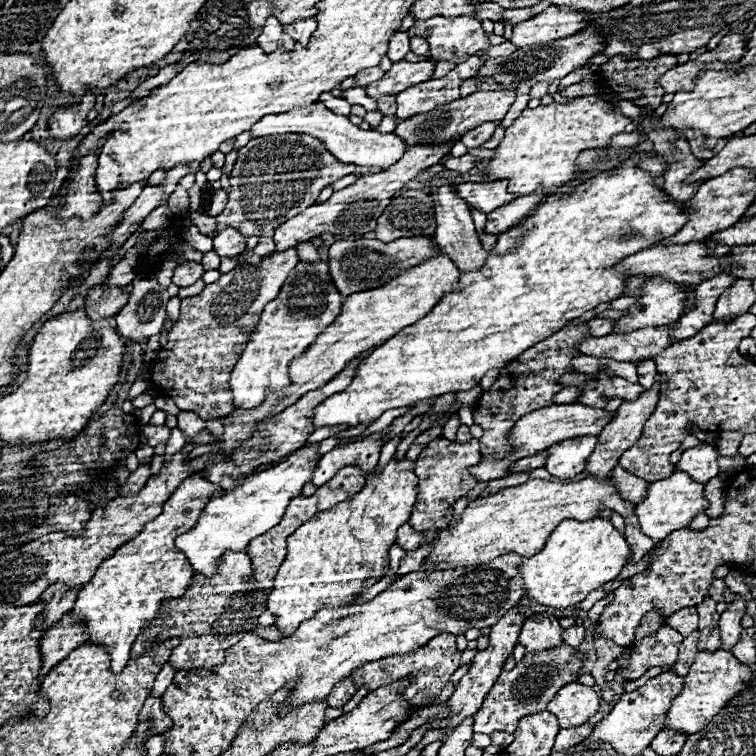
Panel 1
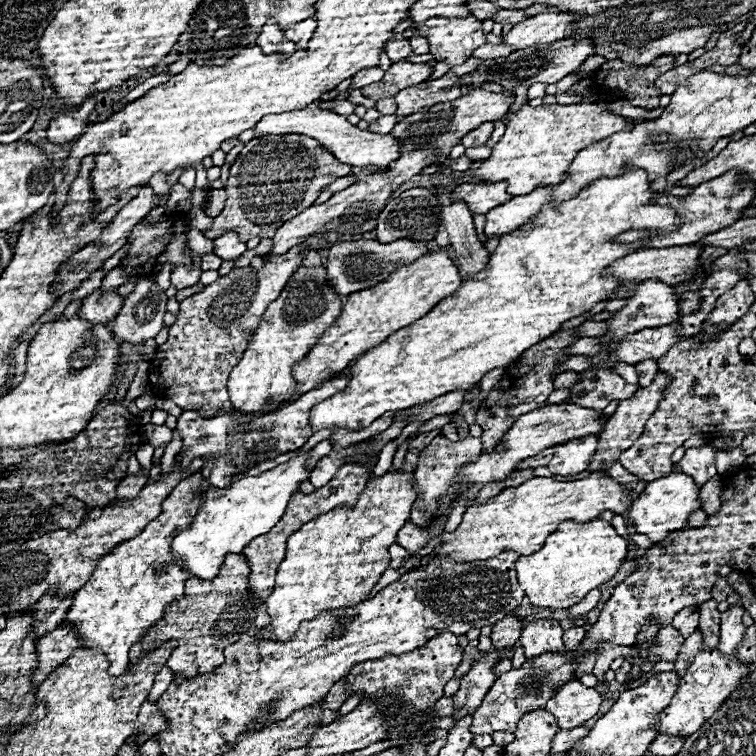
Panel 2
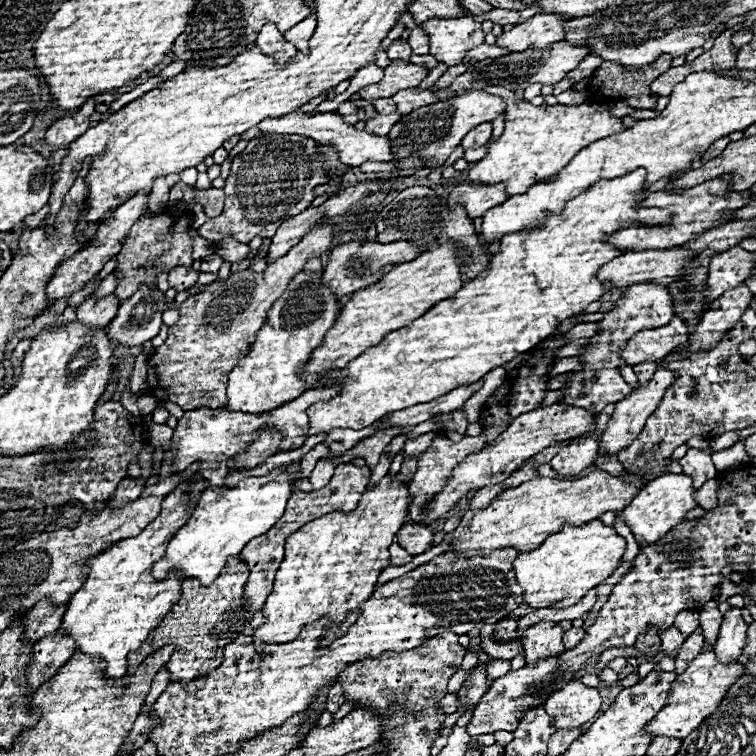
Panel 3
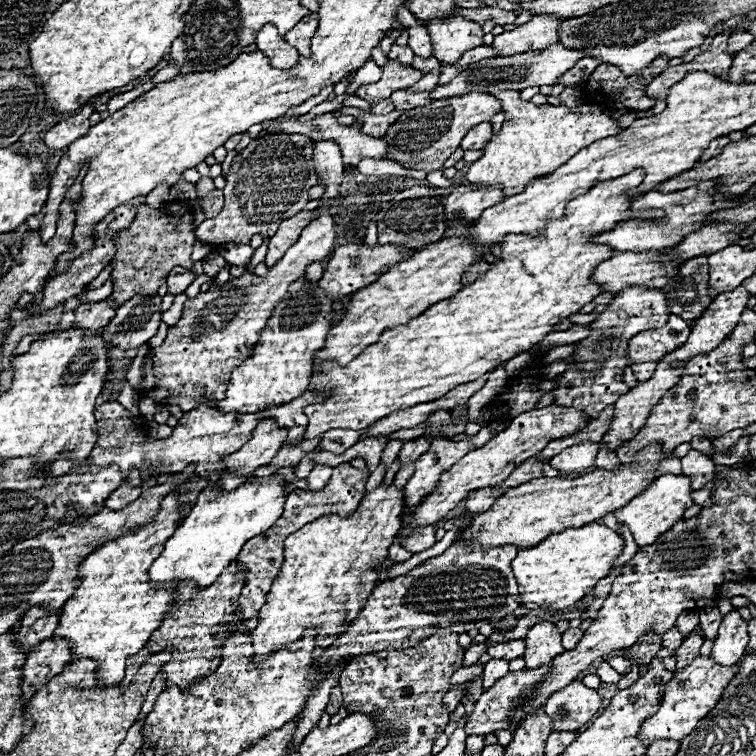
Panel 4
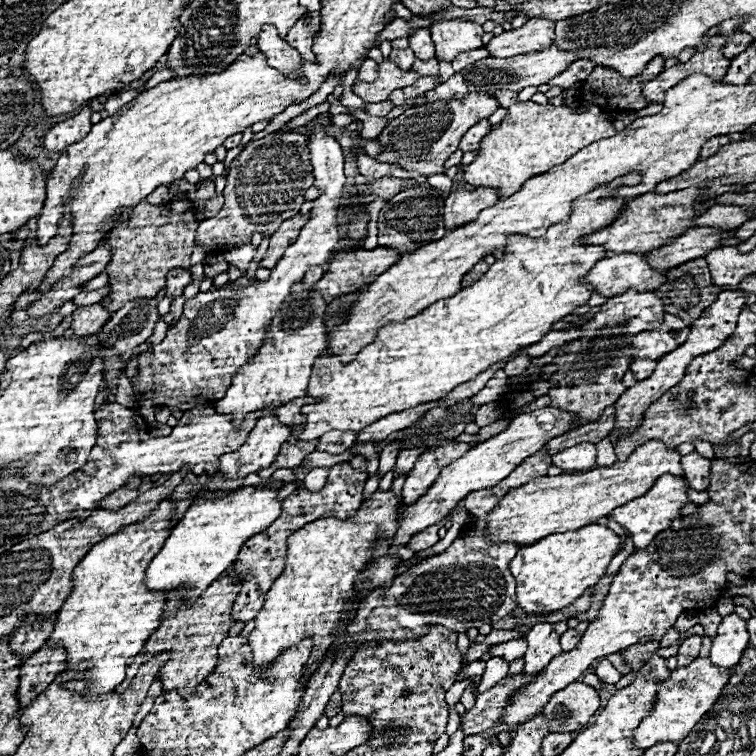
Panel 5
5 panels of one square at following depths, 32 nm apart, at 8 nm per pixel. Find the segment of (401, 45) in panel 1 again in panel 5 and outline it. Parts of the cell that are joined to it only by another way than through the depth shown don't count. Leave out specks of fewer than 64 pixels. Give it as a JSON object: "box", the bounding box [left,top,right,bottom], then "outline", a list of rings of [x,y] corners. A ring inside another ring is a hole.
{"box":[390,48,416,68],"outline":[[[406,48],[406,50],[392,50],[390,60],[394,60],[400,68],[412,68],[416,56],[414,56],[414,52],[410,52],[410,48]]]}

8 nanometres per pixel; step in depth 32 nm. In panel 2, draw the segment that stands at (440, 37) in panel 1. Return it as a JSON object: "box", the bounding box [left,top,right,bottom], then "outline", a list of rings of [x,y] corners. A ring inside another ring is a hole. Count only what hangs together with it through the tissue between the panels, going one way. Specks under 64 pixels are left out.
{"box":[403,16,486,66],"outline":[[[474,16],[468,18],[428,18],[426,22],[416,22],[403,35],[410,38],[413,32],[422,32],[430,40],[430,54],[436,60],[442,60],[450,66],[466,62],[474,48],[480,48],[486,42],[482,32],[482,22]]]}

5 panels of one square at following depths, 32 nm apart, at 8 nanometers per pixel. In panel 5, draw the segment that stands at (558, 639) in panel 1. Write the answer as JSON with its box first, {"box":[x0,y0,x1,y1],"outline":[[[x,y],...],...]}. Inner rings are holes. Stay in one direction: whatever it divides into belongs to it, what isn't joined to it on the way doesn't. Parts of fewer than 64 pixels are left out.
{"box":[524,624,562,674],"outline":[[[536,624],[528,630],[528,634],[524,636],[528,642],[528,650],[524,654],[524,672],[526,674],[534,674],[542,668],[546,668],[546,664],[550,664],[550,660],[558,654],[562,654],[562,646],[560,646],[560,634],[554,630],[554,624]]]}

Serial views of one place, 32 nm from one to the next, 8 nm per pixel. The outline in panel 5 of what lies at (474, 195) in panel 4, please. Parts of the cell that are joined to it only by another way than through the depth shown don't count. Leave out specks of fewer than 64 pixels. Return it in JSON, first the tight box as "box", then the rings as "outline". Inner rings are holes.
{"box":[444,188,500,230],"outline":[[[458,188],[458,190],[454,190],[446,198],[446,206],[444,206],[446,230],[474,220],[474,216],[478,216],[478,212],[494,206],[498,198],[500,198],[498,188],[476,188],[476,190]]]}

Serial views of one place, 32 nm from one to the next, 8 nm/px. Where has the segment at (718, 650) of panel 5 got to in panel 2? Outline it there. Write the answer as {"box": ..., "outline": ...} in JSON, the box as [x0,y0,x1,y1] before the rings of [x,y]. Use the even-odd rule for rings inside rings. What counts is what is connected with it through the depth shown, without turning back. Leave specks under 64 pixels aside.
{"box":[718,604,744,656],"outline":[[[730,604],[726,612],[722,612],[720,620],[720,644],[718,650],[724,654],[734,656],[738,644],[744,638],[744,626],[742,626],[742,616],[744,616],[744,606],[742,604]]]}

